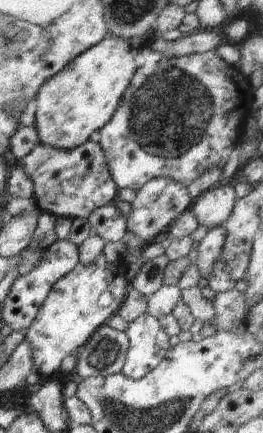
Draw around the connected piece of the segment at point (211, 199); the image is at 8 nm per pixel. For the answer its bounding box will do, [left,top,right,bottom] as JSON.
[189,182,236,229]

